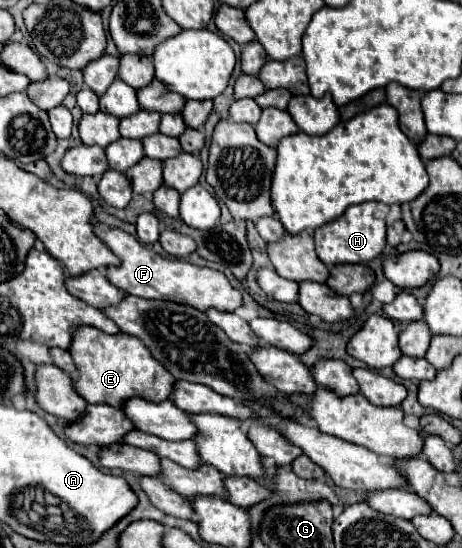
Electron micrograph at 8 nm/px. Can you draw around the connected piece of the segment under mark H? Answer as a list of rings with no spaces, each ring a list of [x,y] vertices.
[[[363,203],[363,205],[351,205],[339,221],[329,221],[321,229],[315,229],[315,251],[319,259],[327,265],[339,265],[339,263],[369,263],[377,255],[381,255],[385,243],[385,227],[389,207],[379,203]]]

